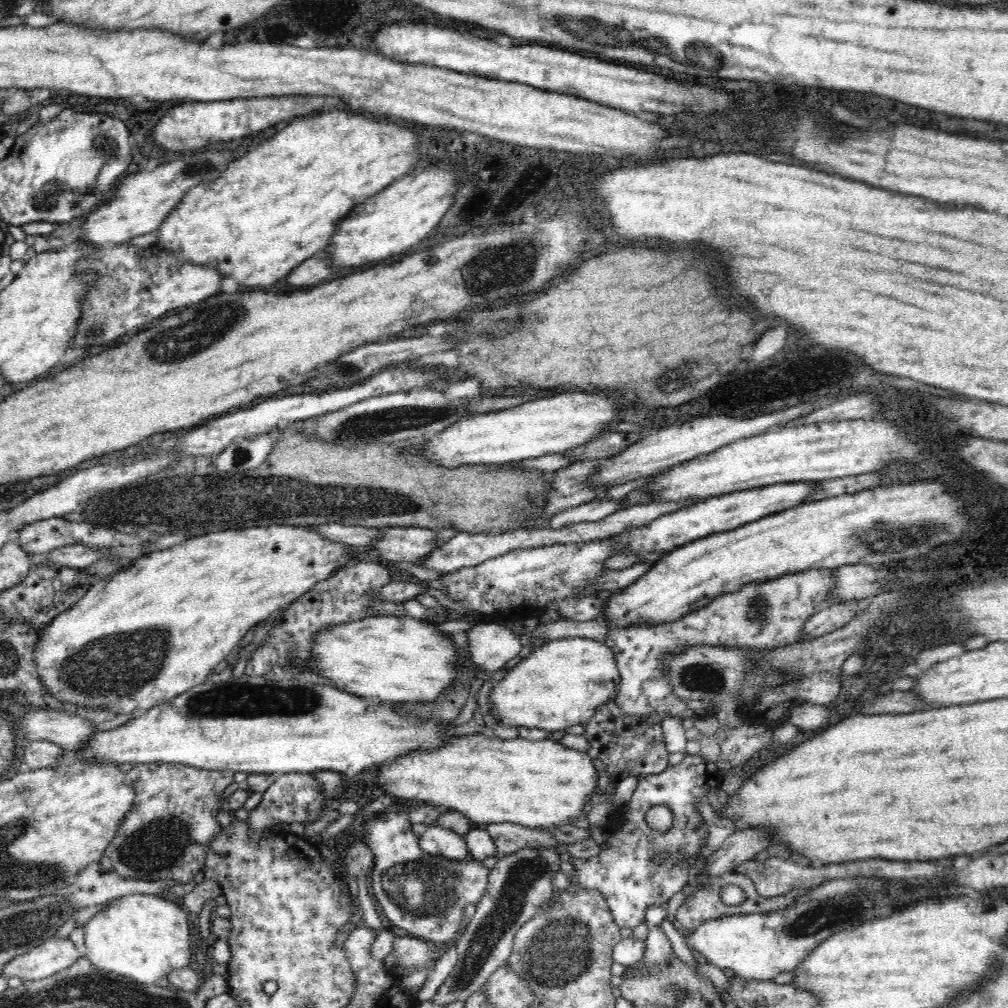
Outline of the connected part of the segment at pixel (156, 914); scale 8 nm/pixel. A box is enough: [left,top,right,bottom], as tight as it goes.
[83,894,202,992]

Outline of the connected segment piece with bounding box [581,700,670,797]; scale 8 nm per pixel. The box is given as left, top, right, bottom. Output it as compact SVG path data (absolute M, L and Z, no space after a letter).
M610 700L608 704L603 707L598 707L592 718L589 718L584 725L584 732L582 736L588 740L590 748L586 751L592 763L598 772L598 780L595 788L596 797L602 792L606 792L606 788L610 784L620 782L626 776L644 774L644 775L658 775L668 768L670 753L666 751L663 744L663 736L661 729L662 715L648 715L648 716L634 716L624 713L620 707L617 706L615 700Z

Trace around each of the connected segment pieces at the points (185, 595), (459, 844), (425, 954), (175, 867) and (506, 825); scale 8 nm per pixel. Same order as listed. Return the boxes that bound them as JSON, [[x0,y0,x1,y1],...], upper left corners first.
[[34,524,350,714],[418,824,470,860],[392,932,435,972],[105,763,234,882],[483,822,561,855]]

